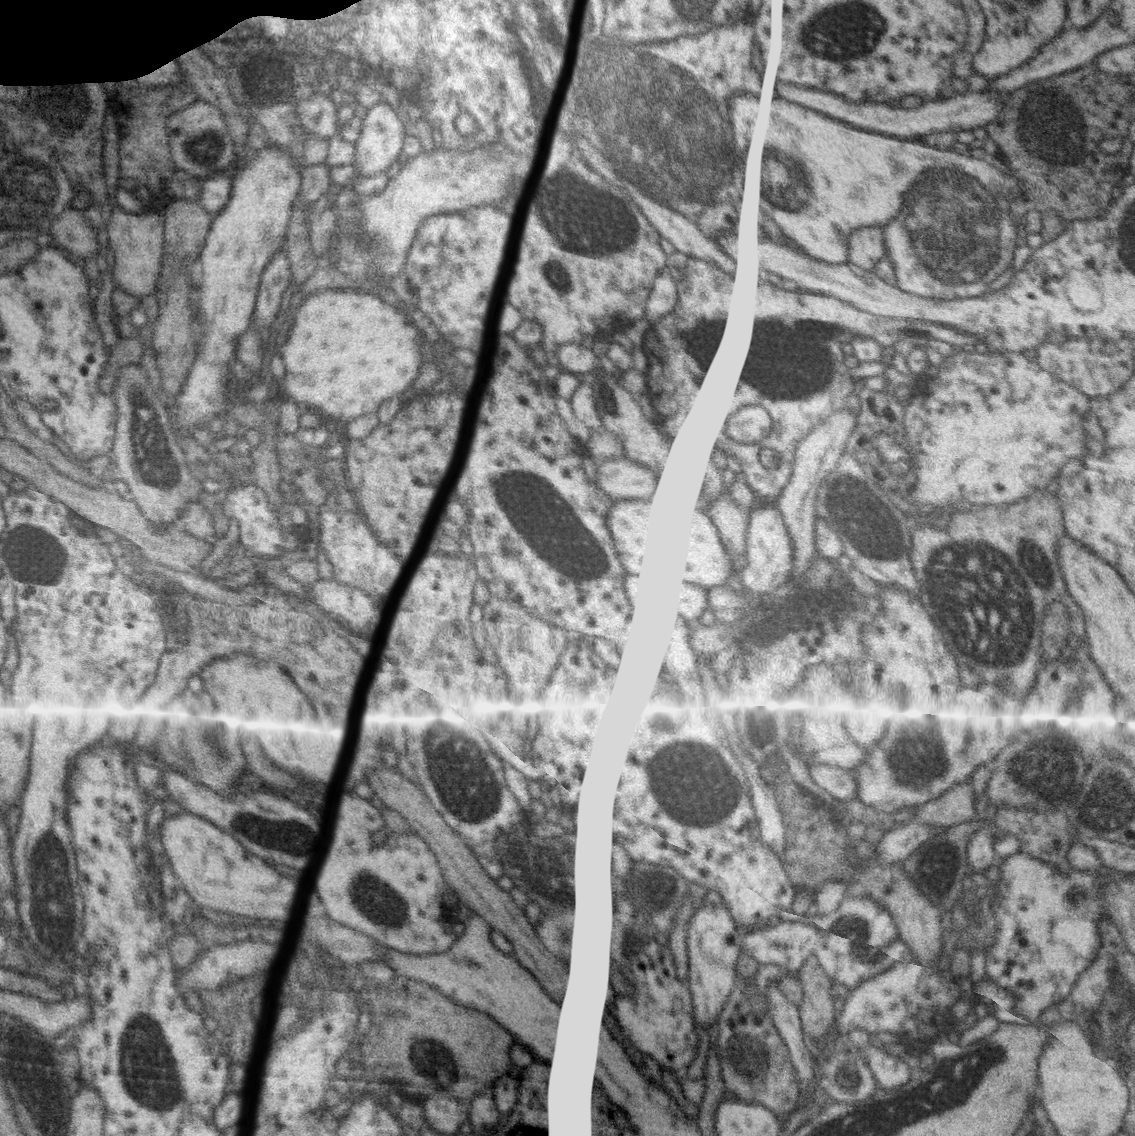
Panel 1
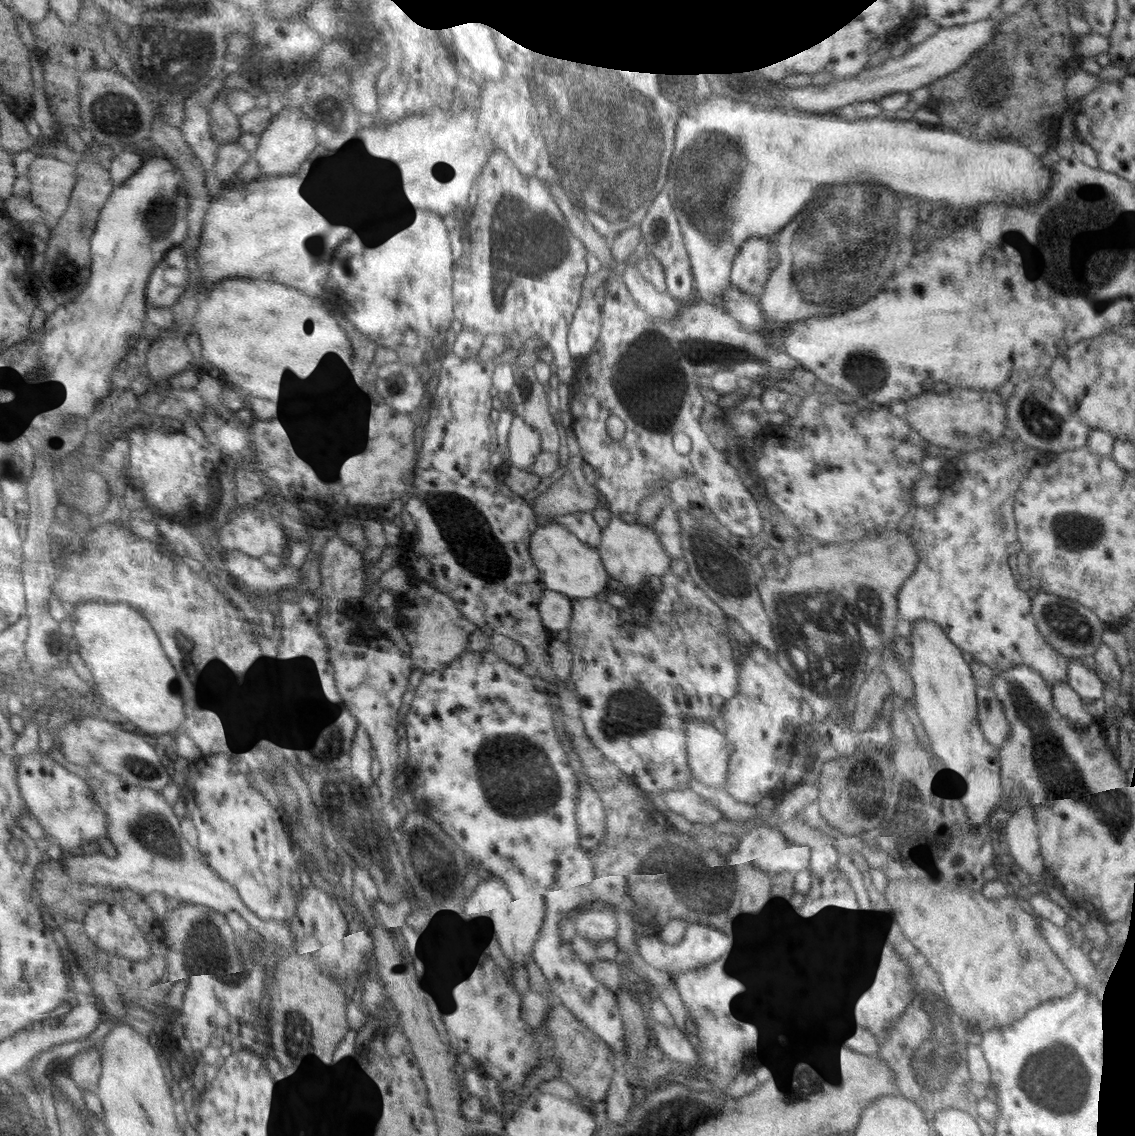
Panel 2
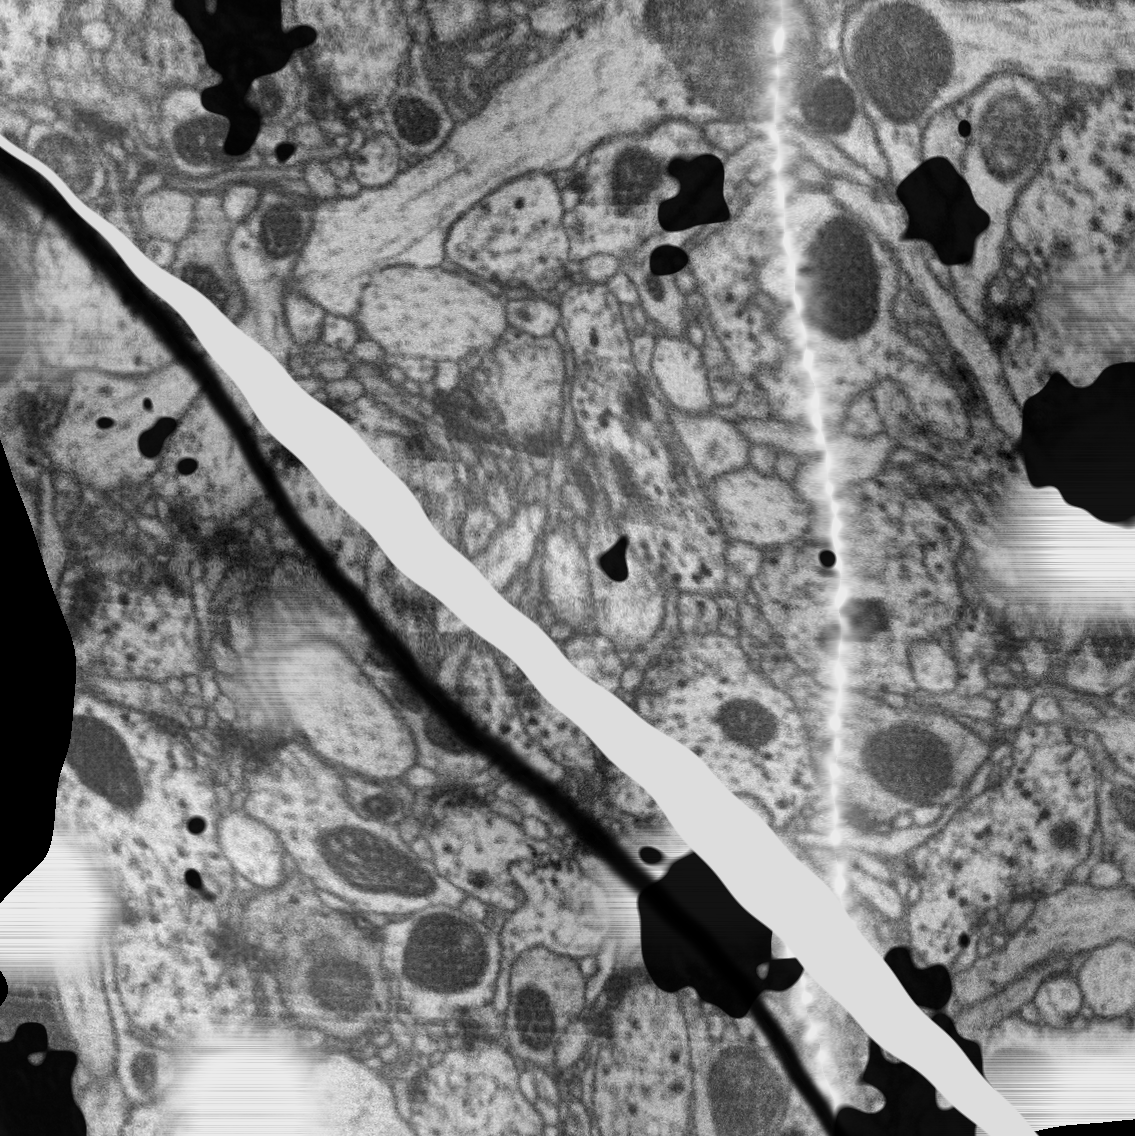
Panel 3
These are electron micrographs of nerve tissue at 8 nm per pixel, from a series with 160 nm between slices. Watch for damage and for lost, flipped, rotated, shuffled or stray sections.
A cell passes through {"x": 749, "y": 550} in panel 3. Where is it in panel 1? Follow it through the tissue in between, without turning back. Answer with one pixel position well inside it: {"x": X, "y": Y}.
{"x": 689, "y": 599}

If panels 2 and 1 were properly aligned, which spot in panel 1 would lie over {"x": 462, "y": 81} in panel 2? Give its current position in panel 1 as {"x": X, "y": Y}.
{"x": 535, "y": 88}

